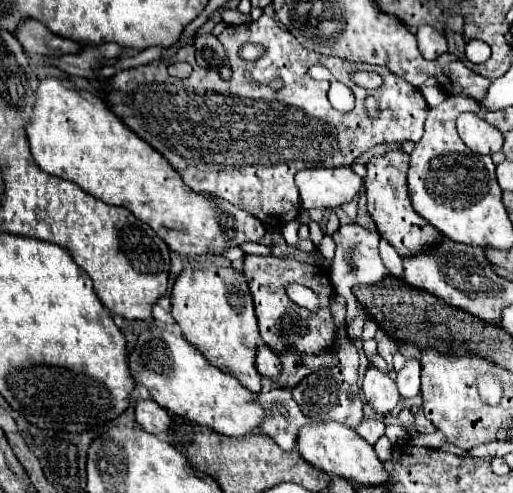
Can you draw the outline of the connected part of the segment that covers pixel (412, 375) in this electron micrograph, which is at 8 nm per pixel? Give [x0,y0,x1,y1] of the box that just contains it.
[396,360,420,398]

